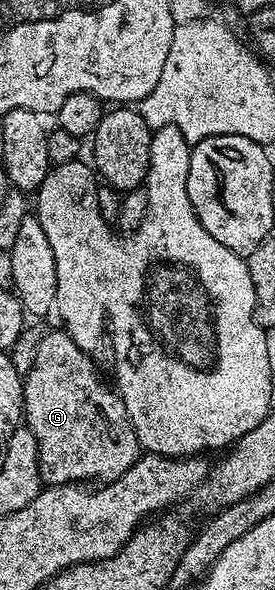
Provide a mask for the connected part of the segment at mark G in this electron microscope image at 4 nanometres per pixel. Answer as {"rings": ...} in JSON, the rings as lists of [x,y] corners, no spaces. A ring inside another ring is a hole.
{"rings":[[[66,330],[40,335],[34,345],[35,361],[23,376],[23,420],[37,438],[39,479],[44,485],[106,482],[121,478],[141,455],[139,439],[131,425],[129,414],[114,387],[99,377],[92,357],[73,342]]]}

